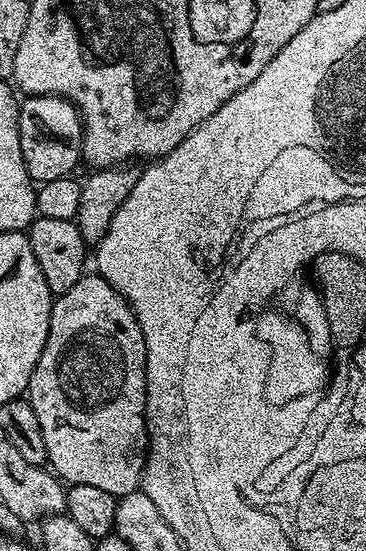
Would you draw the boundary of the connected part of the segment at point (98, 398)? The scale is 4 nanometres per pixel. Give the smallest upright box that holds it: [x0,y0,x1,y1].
[28,274,148,498]

